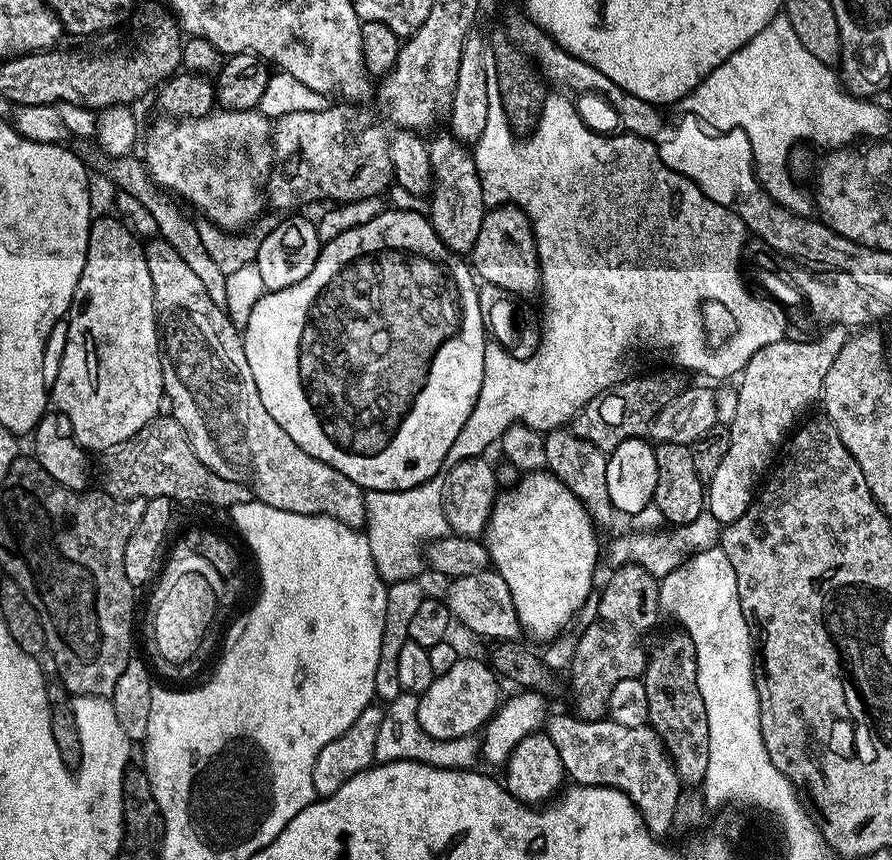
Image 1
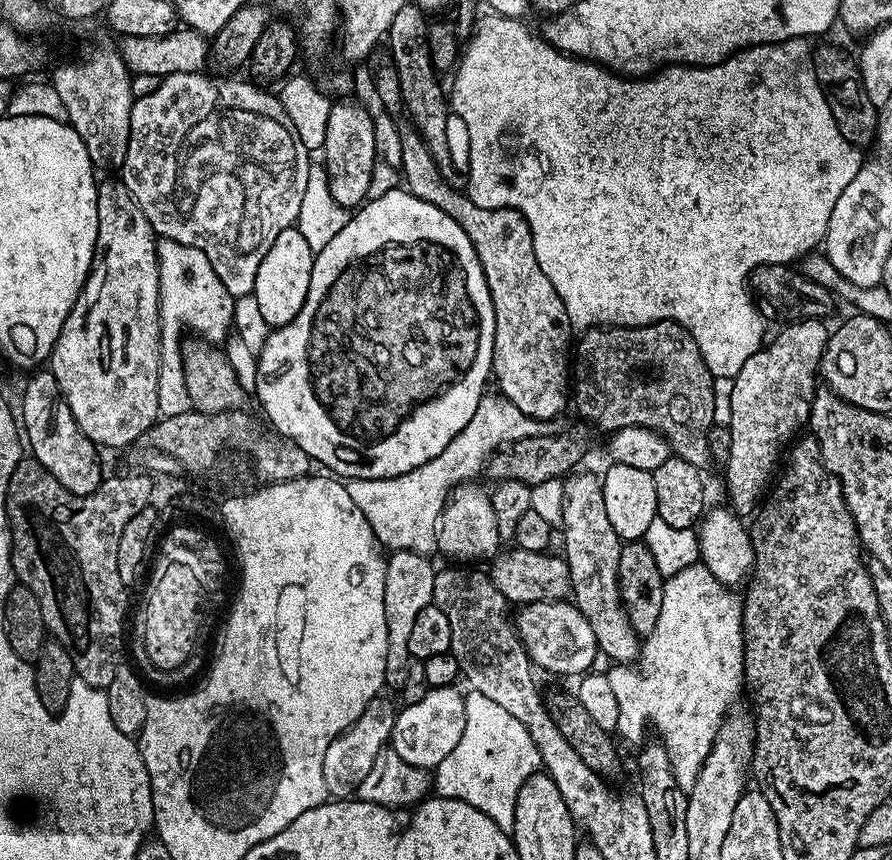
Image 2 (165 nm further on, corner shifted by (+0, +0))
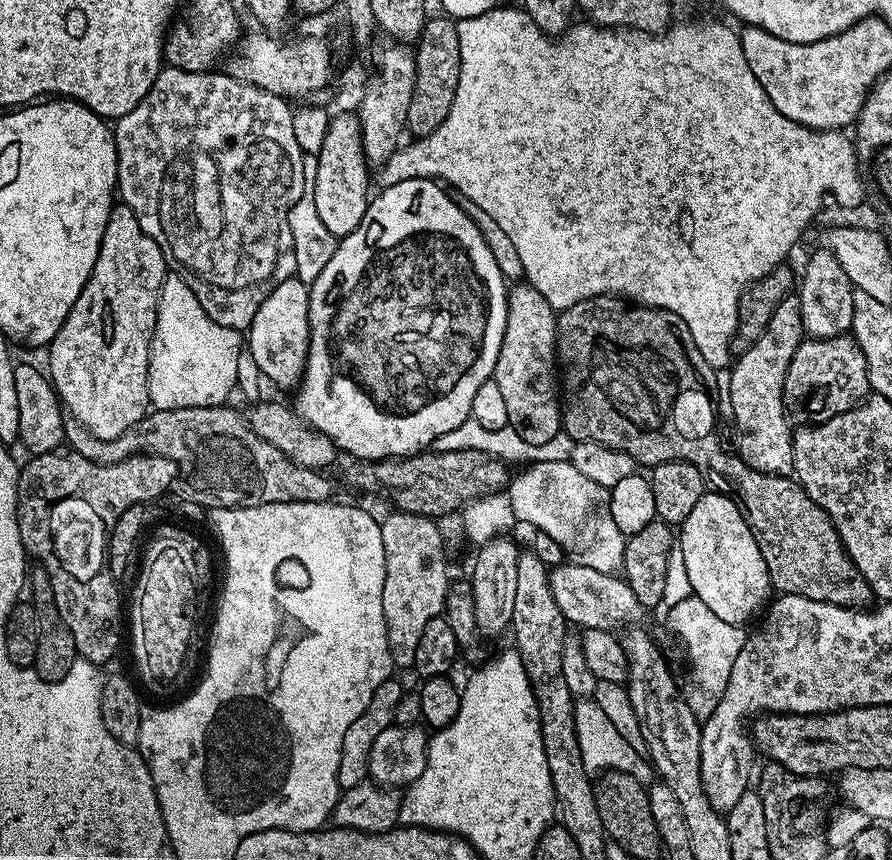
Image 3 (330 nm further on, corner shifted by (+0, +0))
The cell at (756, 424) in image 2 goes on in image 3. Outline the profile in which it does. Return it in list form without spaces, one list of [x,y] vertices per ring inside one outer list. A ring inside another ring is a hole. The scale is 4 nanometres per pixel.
[[[793,294],[780,303],[778,310],[774,310],[774,318],[770,318],[770,326],[766,326],[762,338],[758,338],[750,350],[739,353],[727,373],[728,404],[732,407],[730,416],[741,431],[738,454],[746,466],[759,472],[775,476],[793,475],[794,428],[784,408],[784,383],[786,370],[790,370],[790,358],[794,358],[794,350],[798,350],[805,338],[800,298]]]

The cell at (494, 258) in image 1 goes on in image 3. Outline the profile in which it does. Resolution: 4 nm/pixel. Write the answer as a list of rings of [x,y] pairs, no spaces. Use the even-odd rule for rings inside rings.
[[[520,282],[509,289],[507,304],[506,330],[503,332],[503,344],[495,363],[493,379],[498,384],[508,411],[509,427],[522,436],[524,442],[545,444],[562,430],[562,406],[554,394],[556,379],[556,332],[557,311],[546,302],[546,298],[534,290],[531,284]]]

